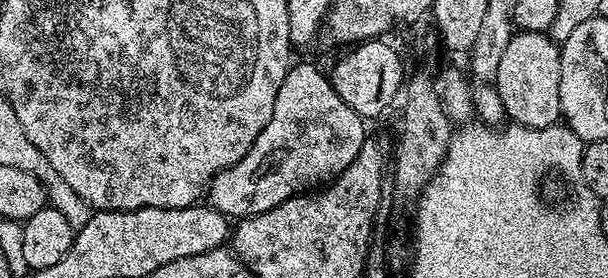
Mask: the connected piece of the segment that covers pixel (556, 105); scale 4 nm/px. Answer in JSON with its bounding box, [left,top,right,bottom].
[492,32,560,127]

